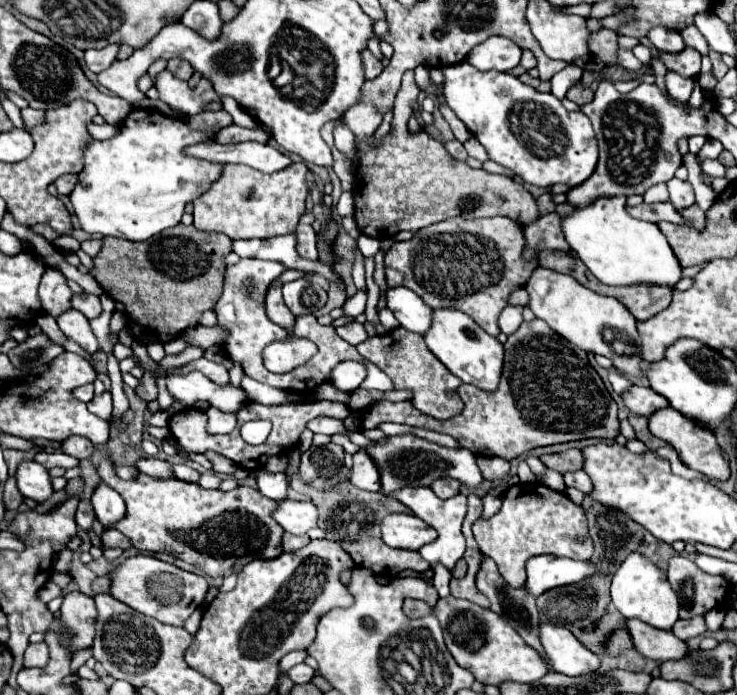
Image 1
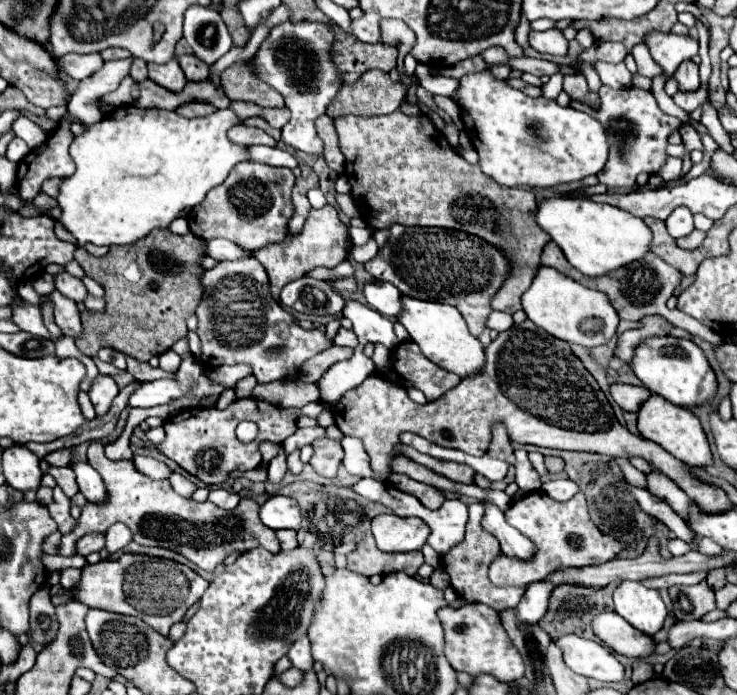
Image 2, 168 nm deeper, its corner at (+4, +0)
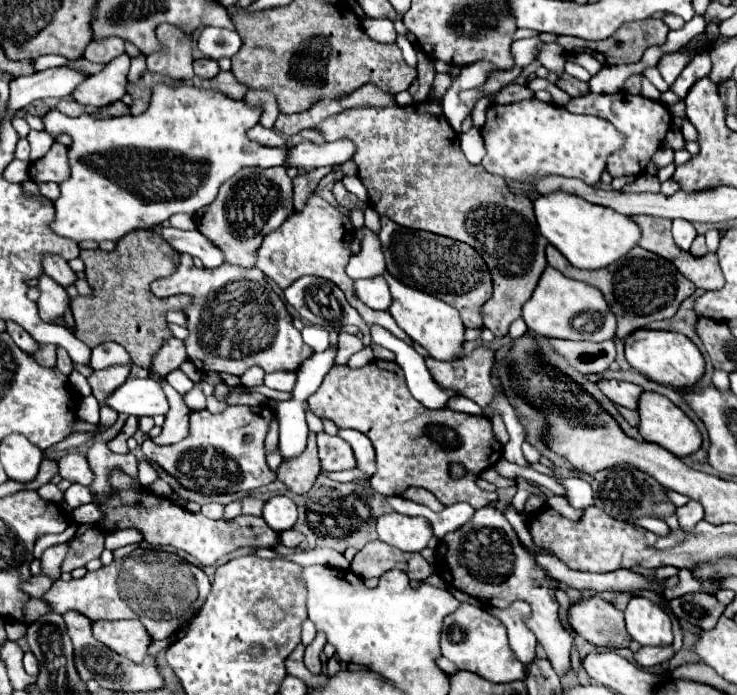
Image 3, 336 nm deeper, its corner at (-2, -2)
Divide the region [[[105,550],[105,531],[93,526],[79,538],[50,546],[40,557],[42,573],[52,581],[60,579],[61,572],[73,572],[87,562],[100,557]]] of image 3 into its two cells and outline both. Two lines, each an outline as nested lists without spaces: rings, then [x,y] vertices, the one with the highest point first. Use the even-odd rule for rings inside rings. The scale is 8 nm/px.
[[[93,526],[79,538],[71,539],[69,550],[62,561],[61,572],[73,572],[85,567],[87,562],[100,557],[105,550],[105,531]]]
[[[69,542],[55,544],[50,546],[40,557],[42,573],[52,581],[60,579],[62,561],[69,550]]]

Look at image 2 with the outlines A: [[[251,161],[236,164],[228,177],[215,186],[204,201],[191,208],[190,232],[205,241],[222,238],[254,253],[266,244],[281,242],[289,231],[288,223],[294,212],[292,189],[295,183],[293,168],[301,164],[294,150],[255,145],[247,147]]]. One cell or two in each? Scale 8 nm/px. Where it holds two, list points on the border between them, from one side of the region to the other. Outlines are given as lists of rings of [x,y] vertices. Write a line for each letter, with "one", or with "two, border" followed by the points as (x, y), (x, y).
A: two, border (251, 161), (259, 161), (272, 166), (285, 166), (291, 169)

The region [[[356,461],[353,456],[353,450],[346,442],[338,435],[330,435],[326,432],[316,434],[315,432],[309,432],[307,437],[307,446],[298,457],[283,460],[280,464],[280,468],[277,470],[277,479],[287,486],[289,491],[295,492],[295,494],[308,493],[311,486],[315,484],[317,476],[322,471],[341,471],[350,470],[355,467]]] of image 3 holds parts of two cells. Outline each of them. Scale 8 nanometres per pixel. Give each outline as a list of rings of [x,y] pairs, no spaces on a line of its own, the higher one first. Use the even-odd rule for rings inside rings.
[[[324,431],[317,434],[317,450],[322,471],[350,470],[355,467],[350,444],[338,435],[332,436]]]
[[[309,432],[307,446],[298,457],[283,460],[277,470],[277,479],[295,494],[308,493],[322,473],[317,450],[317,434]]]

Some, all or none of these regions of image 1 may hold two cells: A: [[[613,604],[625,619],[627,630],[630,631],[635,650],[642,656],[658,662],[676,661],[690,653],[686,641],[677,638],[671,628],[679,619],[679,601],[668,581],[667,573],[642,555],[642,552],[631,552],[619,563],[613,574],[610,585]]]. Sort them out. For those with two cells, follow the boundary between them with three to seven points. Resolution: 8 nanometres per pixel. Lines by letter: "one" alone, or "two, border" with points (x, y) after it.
A: two, border (625, 620), (636, 618), (655, 627), (670, 630)

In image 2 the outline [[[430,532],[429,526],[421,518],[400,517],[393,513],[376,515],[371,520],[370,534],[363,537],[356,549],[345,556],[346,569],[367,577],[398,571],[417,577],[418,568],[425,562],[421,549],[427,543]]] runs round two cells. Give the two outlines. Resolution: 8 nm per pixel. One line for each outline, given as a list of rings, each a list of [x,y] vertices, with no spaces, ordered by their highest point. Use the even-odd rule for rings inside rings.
[[[382,513],[371,520],[370,534],[382,552],[421,551],[430,532],[426,522],[417,517]]]
[[[368,534],[357,543],[356,549],[346,556],[346,569],[367,577],[375,574],[403,572],[408,576],[417,577],[417,570],[424,564],[425,558],[421,551],[382,552],[377,547],[373,535]]]

